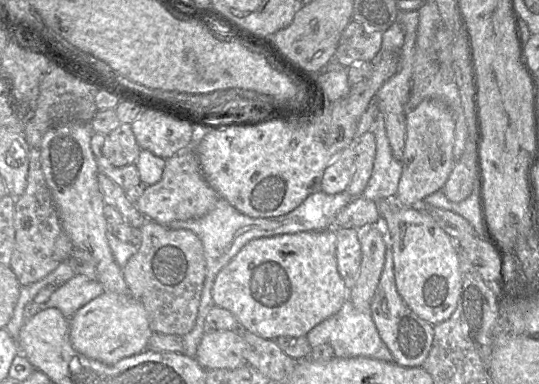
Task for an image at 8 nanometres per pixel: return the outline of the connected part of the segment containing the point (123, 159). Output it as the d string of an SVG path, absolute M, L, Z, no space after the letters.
M121 123L119 127L105 136L102 153L115 167L135 164L140 151L131 124Z

